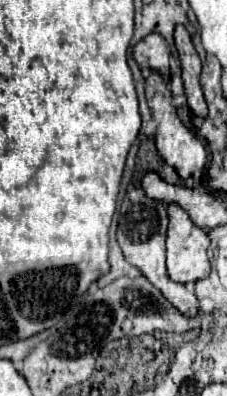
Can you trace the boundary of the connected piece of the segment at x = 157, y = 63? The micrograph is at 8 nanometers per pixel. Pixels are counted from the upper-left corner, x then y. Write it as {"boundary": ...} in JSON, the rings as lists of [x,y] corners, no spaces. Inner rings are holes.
{"boundary":[[[148,34],[132,48],[132,56],[142,70],[154,70],[158,74],[170,72],[170,50],[160,34]]]}

